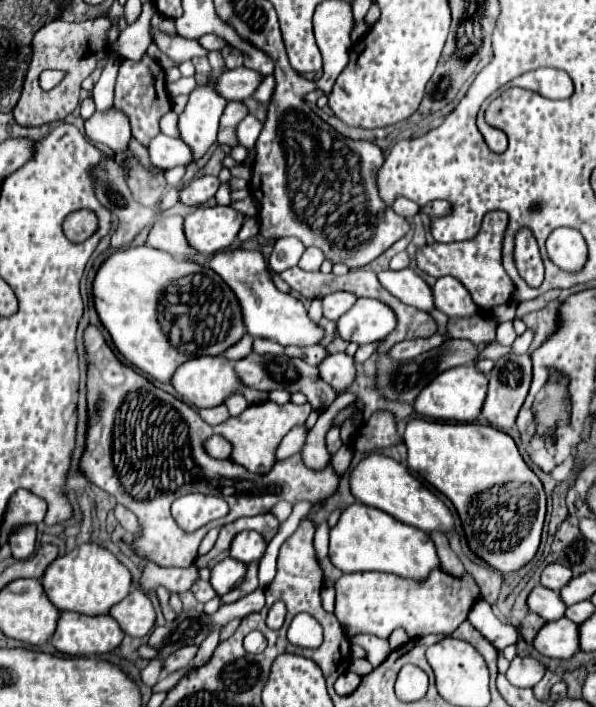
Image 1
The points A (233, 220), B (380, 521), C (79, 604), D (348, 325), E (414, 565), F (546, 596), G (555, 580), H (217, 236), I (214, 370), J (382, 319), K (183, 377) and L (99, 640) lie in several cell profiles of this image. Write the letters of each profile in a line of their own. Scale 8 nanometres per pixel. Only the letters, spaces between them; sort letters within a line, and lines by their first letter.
A H
B E
C
D J
F
G
I K
L

